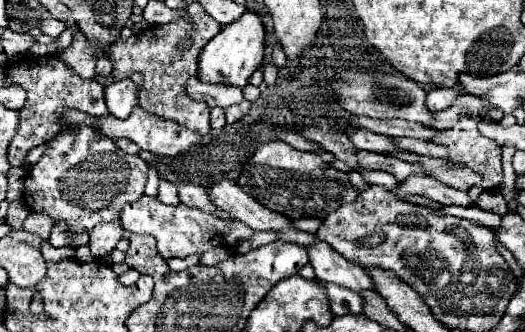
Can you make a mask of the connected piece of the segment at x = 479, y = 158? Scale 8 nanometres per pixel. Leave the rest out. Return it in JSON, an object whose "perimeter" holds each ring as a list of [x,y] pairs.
{"perimeter":[[[462,115],[454,128],[448,129],[448,131],[438,131],[430,139],[432,143],[438,143],[438,145],[448,147],[448,155],[454,155],[460,163],[464,163],[466,167],[470,167],[474,173],[478,173],[482,177],[482,183],[480,185],[474,185],[474,187],[468,189],[468,195],[470,195],[472,205],[476,203],[476,199],[478,199],[480,193],[498,189],[500,183],[502,183],[502,147],[496,141],[492,141],[488,137],[482,137],[477,128],[477,123],[480,119],[491,120],[491,117],[489,115],[478,115],[475,117]]]}

